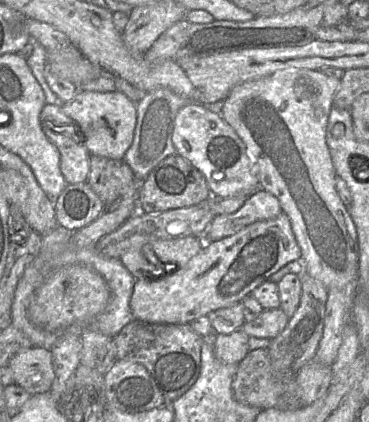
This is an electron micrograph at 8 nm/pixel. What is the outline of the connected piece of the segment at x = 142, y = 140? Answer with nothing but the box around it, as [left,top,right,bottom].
[123,88,189,183]

